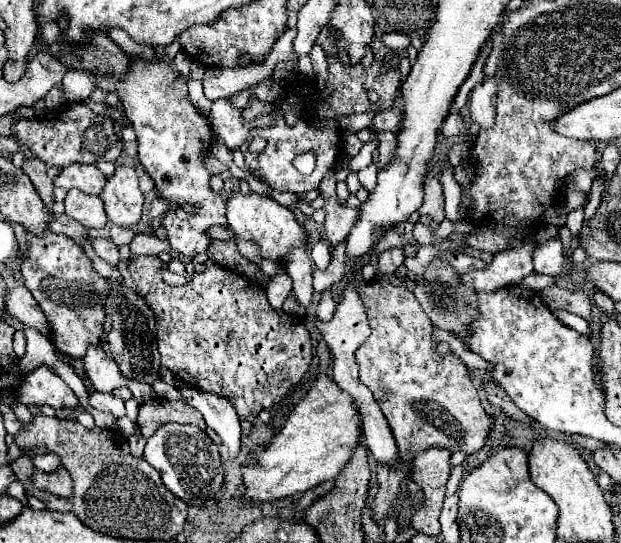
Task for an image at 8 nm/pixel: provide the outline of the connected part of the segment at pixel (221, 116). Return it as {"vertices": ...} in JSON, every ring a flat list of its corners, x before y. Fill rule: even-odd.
{"vertices":[[228,99,213,102,207,120,213,132,225,140,229,150,237,150,245,140,245,132,251,128,245,120,241,120,241,110,231,106]]}

